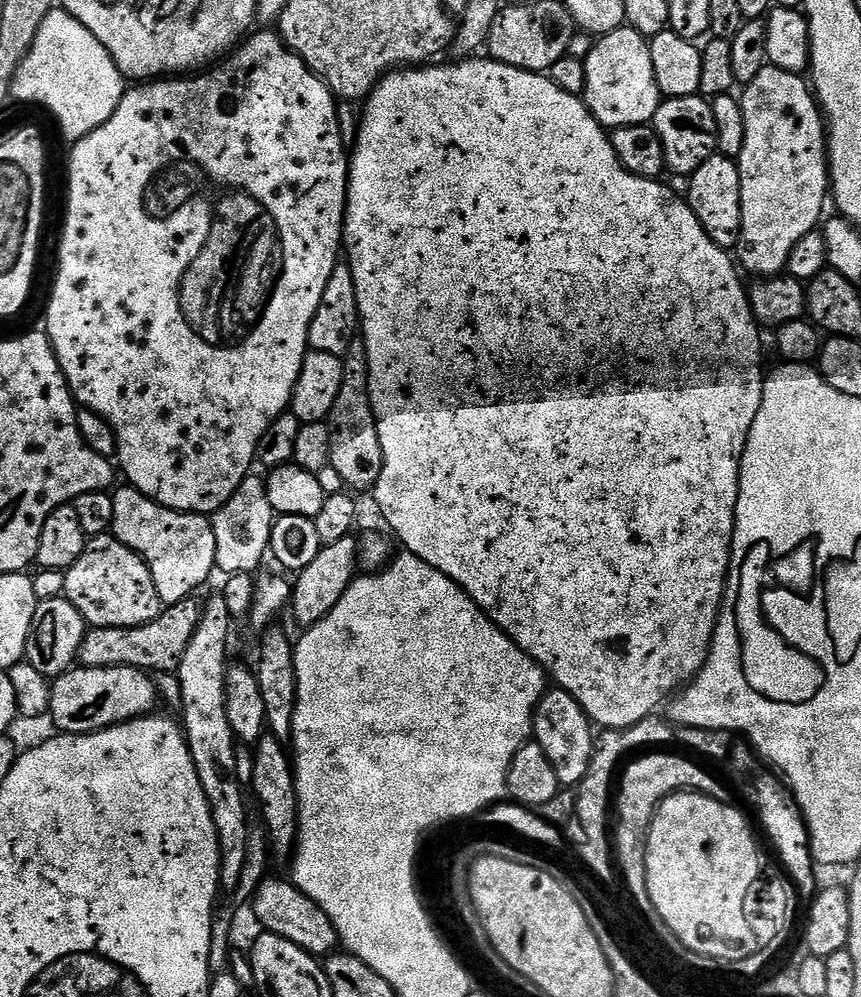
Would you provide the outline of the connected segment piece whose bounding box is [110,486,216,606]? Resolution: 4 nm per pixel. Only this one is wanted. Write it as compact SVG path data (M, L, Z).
M117 487L112 496L111 535L144 559L154 578L161 605L177 604L189 599L211 578L216 568L215 536L211 519L198 512L175 512L173 508L143 496L136 488L123 487Z

